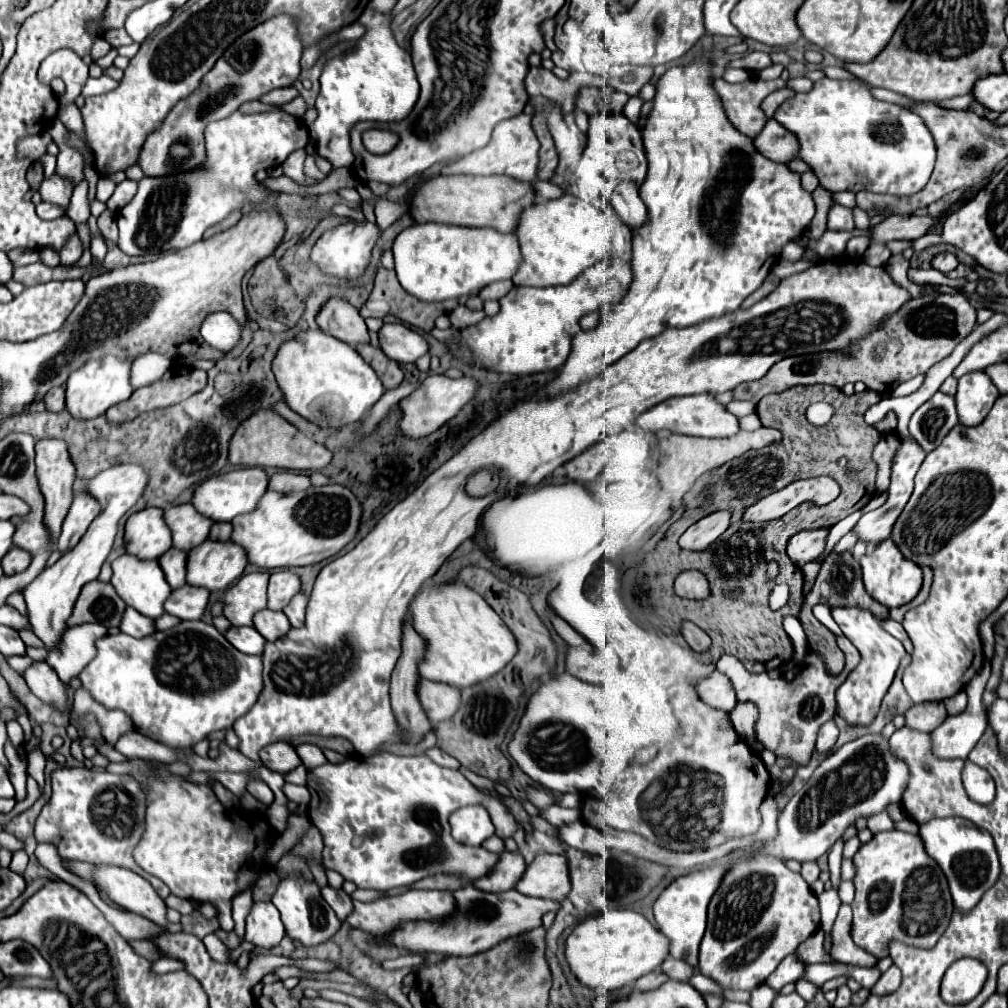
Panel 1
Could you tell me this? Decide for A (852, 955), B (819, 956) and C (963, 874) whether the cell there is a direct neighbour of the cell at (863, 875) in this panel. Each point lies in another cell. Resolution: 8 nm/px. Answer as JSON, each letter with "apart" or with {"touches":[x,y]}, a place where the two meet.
{"A":{"touches":[852,937]},"B":"apart","C":{"touches":[940,868]}}

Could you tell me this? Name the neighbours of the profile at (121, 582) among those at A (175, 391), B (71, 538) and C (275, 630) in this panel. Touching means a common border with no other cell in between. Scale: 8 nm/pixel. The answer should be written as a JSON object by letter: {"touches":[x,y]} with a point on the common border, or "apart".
{"A":"apart","B":"apart","C":"apart"}

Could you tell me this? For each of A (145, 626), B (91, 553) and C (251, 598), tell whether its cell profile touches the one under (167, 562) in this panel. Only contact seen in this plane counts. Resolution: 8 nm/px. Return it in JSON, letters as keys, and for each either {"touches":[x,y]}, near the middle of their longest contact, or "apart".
{"A":"apart","B":"apart","C":"apart"}

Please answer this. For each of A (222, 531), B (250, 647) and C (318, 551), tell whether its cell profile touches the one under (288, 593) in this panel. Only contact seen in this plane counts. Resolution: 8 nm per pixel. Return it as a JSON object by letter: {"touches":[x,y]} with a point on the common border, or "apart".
{"A":"apart","B":"apart","C":{"touches":[280,569]}}

